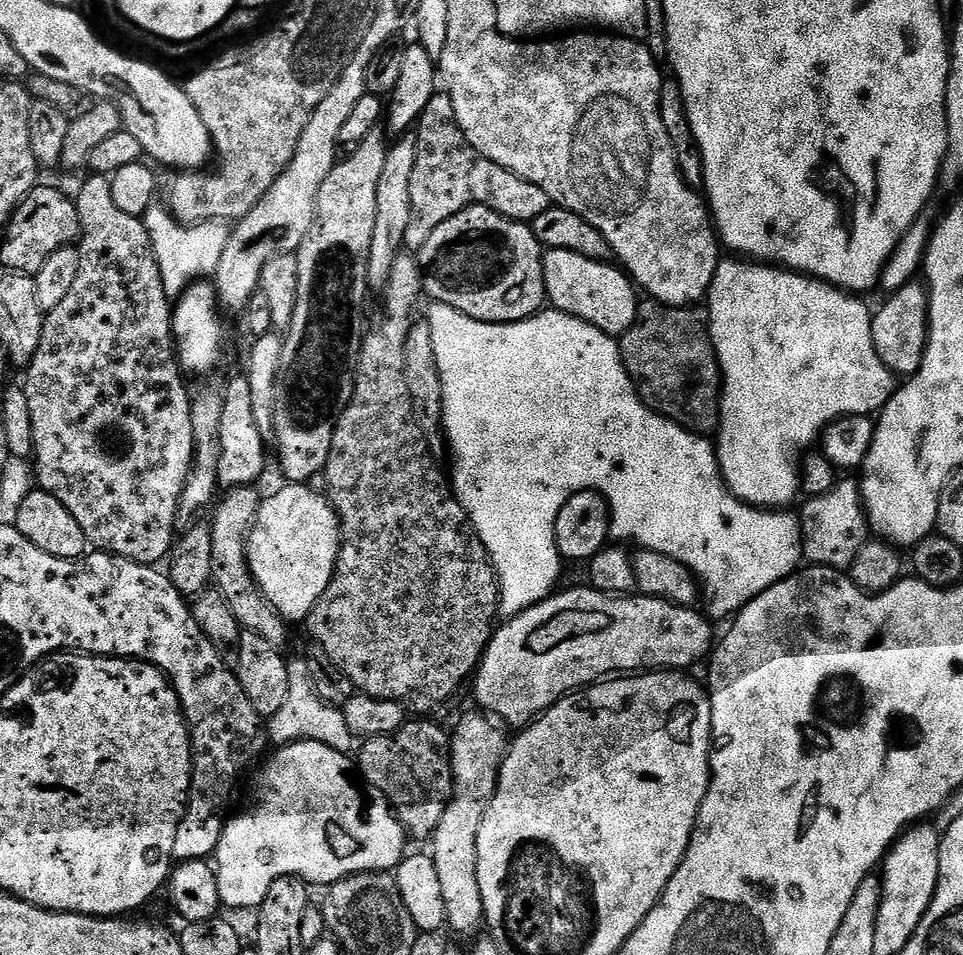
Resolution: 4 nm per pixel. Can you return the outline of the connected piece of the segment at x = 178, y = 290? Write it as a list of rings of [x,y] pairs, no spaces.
[[[157,202],[149,208],[142,218],[146,230],[150,234],[152,249],[158,262],[158,270],[162,274],[162,286],[170,298],[183,296],[191,284],[201,278],[213,275],[222,258],[222,250],[226,250],[229,225],[224,222],[205,222],[203,224],[181,224],[173,218],[163,203]]]

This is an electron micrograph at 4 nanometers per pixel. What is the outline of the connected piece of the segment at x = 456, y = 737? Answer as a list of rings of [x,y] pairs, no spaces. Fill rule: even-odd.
[[[475,711],[466,713],[456,729],[451,729],[452,801],[430,837],[430,855],[438,869],[442,899],[446,901],[446,924],[456,932],[472,932],[485,923],[482,894],[478,890],[478,826],[482,826],[482,818],[494,798],[500,768],[510,747],[509,737],[504,737],[505,729],[493,717]]]

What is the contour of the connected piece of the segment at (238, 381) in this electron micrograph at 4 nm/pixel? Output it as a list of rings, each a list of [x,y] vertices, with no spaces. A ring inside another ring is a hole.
[[[240,374],[228,384],[228,389],[223,389],[222,395],[222,422],[218,430],[220,439],[220,453],[218,454],[219,487],[227,490],[230,488],[246,488],[255,485],[256,479],[264,472],[268,458],[264,454],[266,438],[258,430],[254,422],[254,406],[251,405],[250,382],[247,375]]]

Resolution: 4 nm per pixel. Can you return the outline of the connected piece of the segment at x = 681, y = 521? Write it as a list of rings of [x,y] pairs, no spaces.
[[[435,302],[429,303],[428,316],[426,316],[426,322],[430,326],[430,334],[434,338],[434,358],[438,358],[438,374],[442,378],[442,398],[444,399],[444,434],[446,437],[447,447],[450,449],[450,460],[452,456],[452,472],[450,468],[450,483],[452,485],[452,491],[455,492],[457,500],[460,505],[468,511],[468,520],[474,526],[474,530],[478,534],[478,538],[486,546],[488,551],[488,557],[492,559],[492,567],[496,570],[496,577],[500,580],[500,612],[505,617],[511,618],[518,615],[519,612],[524,612],[530,606],[534,606],[538,602],[547,600],[549,596],[553,595],[554,589],[557,587],[556,579],[560,576],[560,564],[562,565],[562,557],[558,546],[556,545],[556,519],[558,514],[562,510],[562,506],[566,506],[566,502],[579,492],[599,492],[608,502],[608,510],[610,513],[610,536],[613,541],[616,542],[628,542],[624,540],[633,540],[636,543],[637,549],[649,548],[654,550],[658,554],[666,554],[666,558],[674,558],[678,562],[682,562],[682,566],[689,568],[696,577],[699,587],[702,589],[702,600],[708,603],[706,612],[713,621],[724,620],[735,617],[736,613],[740,609],[745,608],[754,597],[758,594],[762,594],[766,590],[770,590],[770,586],[774,586],[778,582],[782,582],[787,576],[792,575],[797,571],[800,559],[805,556],[808,559],[807,563],[812,566],[819,566],[821,568],[834,568],[837,570],[847,569],[854,562],[854,558],[858,554],[858,550],[862,548],[865,542],[869,539],[870,529],[868,521],[866,519],[866,513],[864,511],[864,501],[860,494],[859,483],[855,479],[844,480],[844,478],[837,479],[836,485],[832,487],[829,492],[822,494],[821,496],[814,496],[805,499],[803,502],[804,509],[800,512],[800,520],[792,513],[792,510],[761,510],[759,508],[752,508],[748,504],[744,504],[738,499],[733,492],[729,492],[728,487],[724,484],[724,479],[720,477],[720,467],[716,461],[716,450],[711,439],[705,438],[703,435],[688,432],[680,424],[675,424],[673,420],[667,420],[664,416],[659,416],[654,410],[650,410],[640,400],[640,395],[636,392],[636,388],[632,384],[632,379],[628,377],[628,371],[626,366],[622,362],[622,354],[620,353],[620,345],[613,337],[605,334],[602,330],[598,330],[594,326],[590,326],[586,322],[582,322],[578,318],[574,318],[570,314],[565,312],[558,312],[555,310],[544,310],[539,314],[530,317],[529,320],[519,320],[513,324],[487,324],[481,320],[475,320],[470,318],[466,314],[462,314],[458,310],[454,310],[454,306],[446,306],[445,304],[438,304]]]

